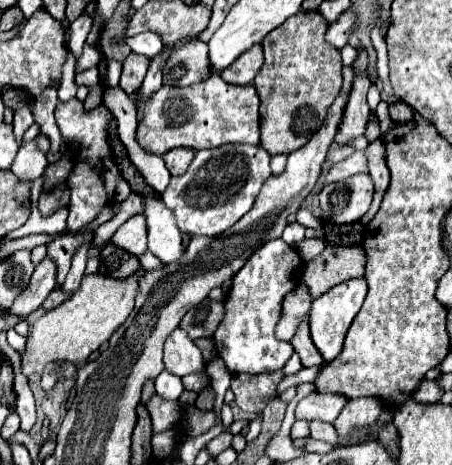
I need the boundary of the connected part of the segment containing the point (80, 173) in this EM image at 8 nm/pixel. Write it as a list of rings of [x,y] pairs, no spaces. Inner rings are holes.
[[[71,99],[69,103],[57,105],[55,119],[57,119],[57,125],[61,129],[63,141],[79,143],[77,163],[67,177],[67,185],[71,191],[71,203],[67,207],[69,209],[67,229],[79,231],[85,225],[89,225],[99,215],[99,211],[115,199],[115,187],[123,179],[117,163],[111,159],[111,149],[107,143],[107,127],[109,127],[113,115],[105,105],[99,105],[97,109],[85,113],[83,103],[77,99]]]

